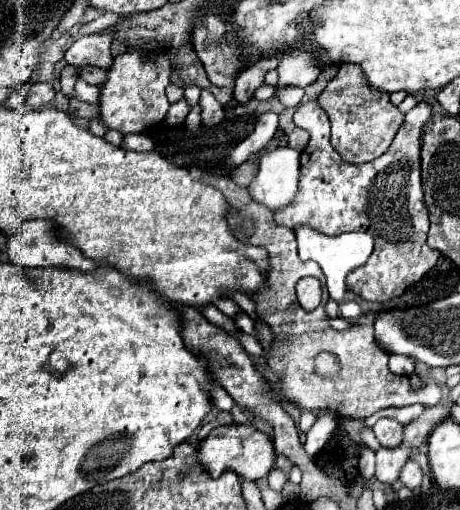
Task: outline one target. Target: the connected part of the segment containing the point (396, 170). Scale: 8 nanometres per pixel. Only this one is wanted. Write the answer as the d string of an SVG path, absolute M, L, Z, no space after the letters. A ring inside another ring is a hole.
M309 100L303 106L297 108L293 120L299 128L307 130L311 134L311 140L307 144L307 148L301 152L301 174L299 174L299 190L295 196L295 202L291 202L291 206L287 206L287 210L279 210L273 214L273 222L275 226L287 226L287 228L295 228L295 226L311 226L313 230L327 234L327 236L337 236L343 232L357 232L357 230L365 230L371 232L373 240L375 240L375 248L373 254L369 256L367 264L359 266L357 270L353 270L347 276L347 290L357 294L363 300L369 302L387 302L391 298L401 296L411 284L419 282L439 260L439 252L427 246L427 232L429 232L429 212L423 200L423 188L421 188L421 132L425 122L431 118L431 106L427 102L419 102L415 108L411 108L405 114L405 122L399 128L393 144L389 146L389 150L379 156L373 162L361 164L361 166L353 166L343 162L343 158L333 150L331 146L331 134L329 134L329 118L327 112L317 104L317 100Z

